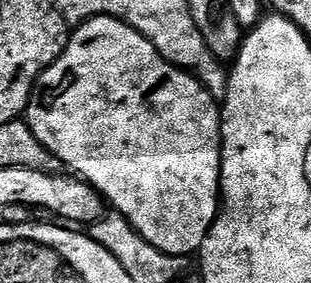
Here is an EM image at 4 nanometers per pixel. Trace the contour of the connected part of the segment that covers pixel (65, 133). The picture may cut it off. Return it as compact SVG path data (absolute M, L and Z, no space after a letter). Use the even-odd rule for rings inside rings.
M92 17L72 30L70 39L65 45L65 50L58 55L53 64L45 68L45 72L37 79L33 86L33 94L29 96L29 106L25 108L24 120L31 127L35 139L43 143L51 152L60 159L66 170L72 171L80 180L89 182L106 202L116 212L122 213L133 225L147 243L159 247L159 251L170 253L176 257L188 258L189 253L196 254L201 244L217 218L217 211L221 204L221 111L219 102L207 92L197 78L172 65L139 31L135 31L127 23L114 17Z

